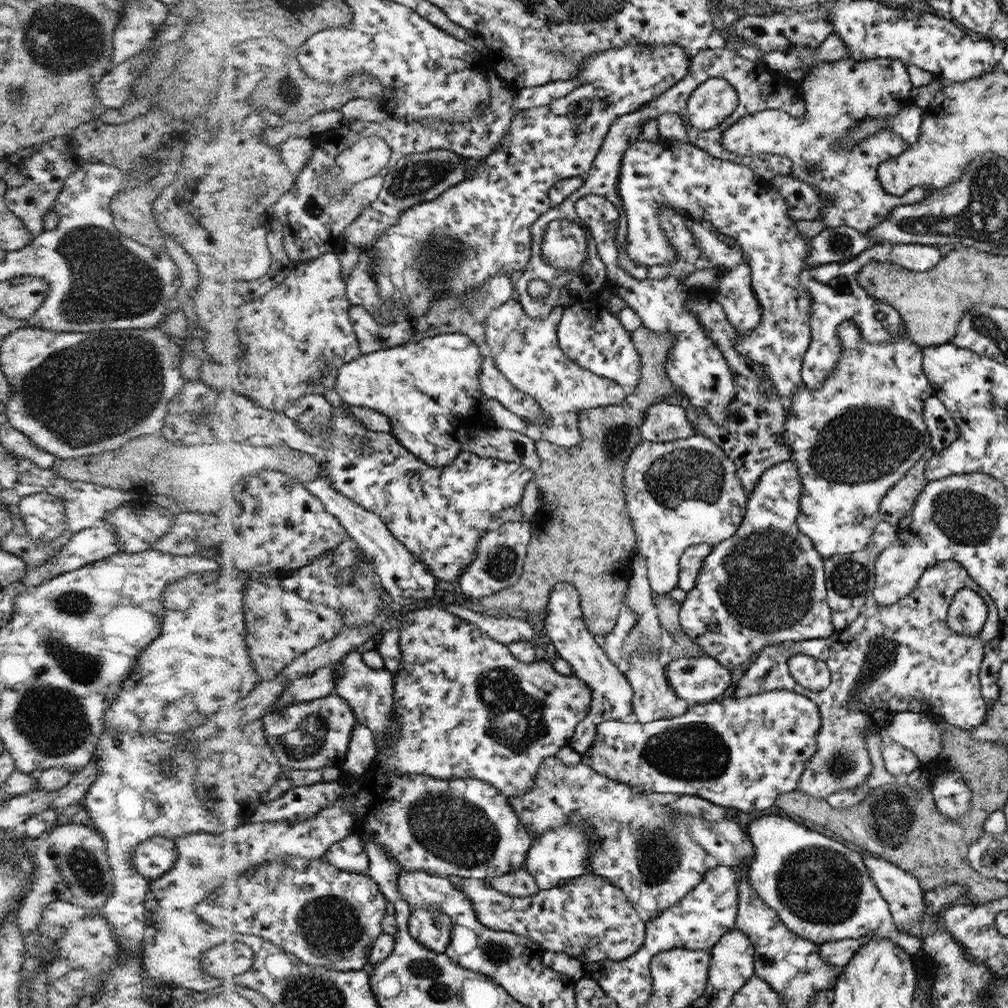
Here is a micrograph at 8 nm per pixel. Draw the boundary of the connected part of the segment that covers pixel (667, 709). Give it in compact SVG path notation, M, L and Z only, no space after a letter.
M641 650L632 657L630 668L626 671L629 682L635 690L635 713L638 722L649 723L655 720L666 720L682 716L690 708L690 705L674 690L667 681L666 666L669 657L664 650Z

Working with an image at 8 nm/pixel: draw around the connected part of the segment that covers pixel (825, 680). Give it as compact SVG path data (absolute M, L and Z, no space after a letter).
M795 654L787 665L792 678L808 691L821 691L831 684L831 672L827 664L812 655Z

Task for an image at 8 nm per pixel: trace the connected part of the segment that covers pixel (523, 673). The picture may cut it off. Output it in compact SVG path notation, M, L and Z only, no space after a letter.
M433 606L424 609L418 609L418 612L412 612L404 618L402 633L402 652L403 672L397 677L397 686L395 692L395 712L399 716L399 721L403 724L403 732L399 734L400 740L393 747L391 752L384 757L384 767L387 771L400 774L430 775L436 778L474 778L491 783L510 800L513 796L521 796L527 792L527 789L535 788L537 773L542 762L555 756L564 746L570 745L570 739L573 736L574 728L587 716L591 707L591 692L587 682L582 678L573 675L563 675L555 670L551 662L544 660L534 661L530 664L520 662L504 644L496 642L490 638L483 630L476 627L473 622L454 614L452 611L441 607Z

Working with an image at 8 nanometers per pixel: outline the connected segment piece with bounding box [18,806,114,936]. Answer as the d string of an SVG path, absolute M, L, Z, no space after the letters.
M51 806L24 822L26 840L38 840L38 848L33 849L38 870L34 885L24 896L24 904L18 914L18 927L22 936L37 932L42 912L52 901L70 902L86 910L102 910L114 891L114 878L103 836L84 824L65 823L55 826L58 811Z

